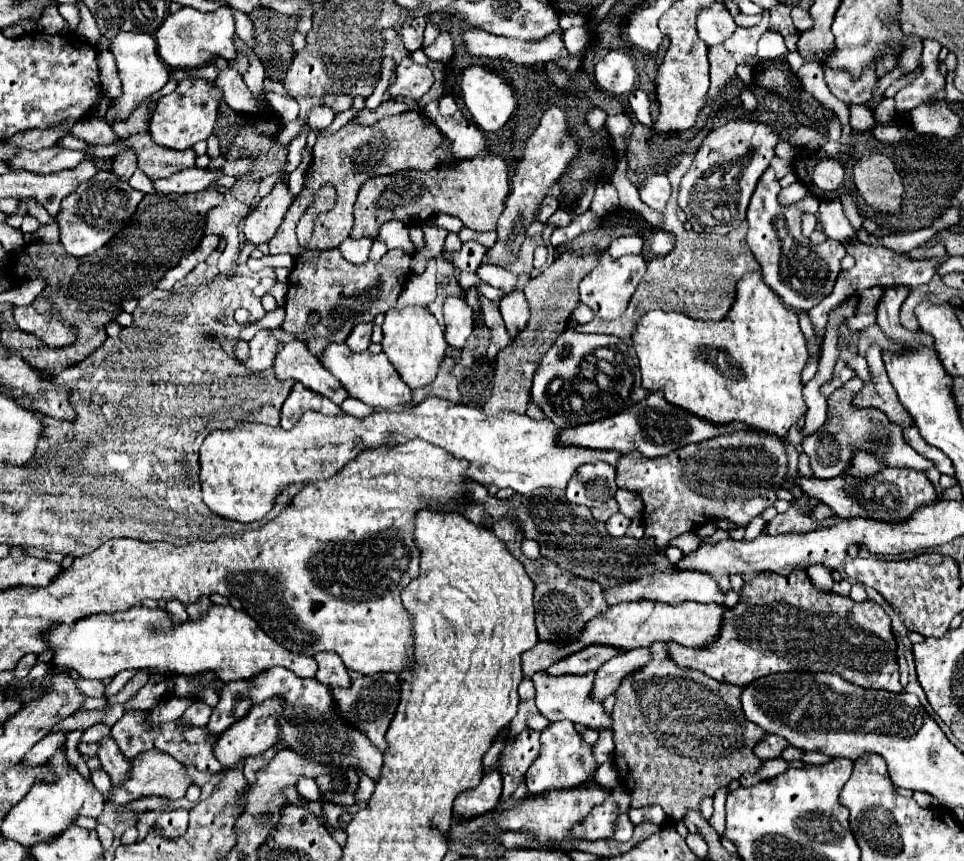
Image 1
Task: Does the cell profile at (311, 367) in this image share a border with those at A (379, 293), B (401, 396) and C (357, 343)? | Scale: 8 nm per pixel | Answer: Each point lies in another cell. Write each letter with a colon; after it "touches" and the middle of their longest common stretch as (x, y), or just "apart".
A: touches (308, 349)
B: touches (334, 377)
C: apart

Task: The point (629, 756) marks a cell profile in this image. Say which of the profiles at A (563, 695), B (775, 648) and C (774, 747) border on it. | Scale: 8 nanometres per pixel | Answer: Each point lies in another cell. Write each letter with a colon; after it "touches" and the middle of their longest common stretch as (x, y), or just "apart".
A: touches (612, 722)
B: touches (700, 670)
C: touches (755, 746)

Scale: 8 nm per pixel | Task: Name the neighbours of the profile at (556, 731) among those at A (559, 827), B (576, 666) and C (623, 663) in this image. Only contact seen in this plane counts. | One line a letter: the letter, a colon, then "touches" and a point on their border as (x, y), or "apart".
A: touches (559, 790)
B: apart
C: apart

